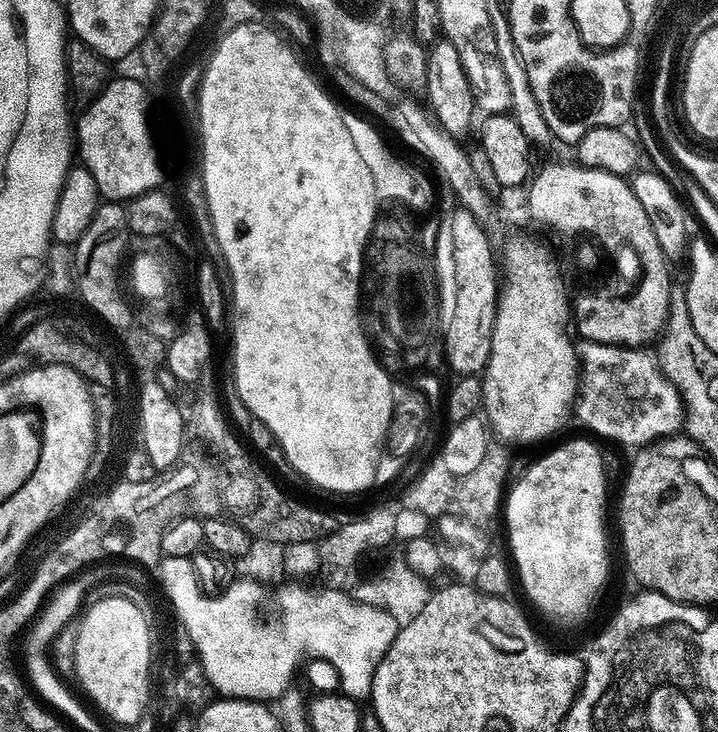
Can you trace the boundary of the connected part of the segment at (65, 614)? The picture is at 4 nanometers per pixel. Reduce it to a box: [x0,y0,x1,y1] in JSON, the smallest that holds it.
[24,570,99,712]

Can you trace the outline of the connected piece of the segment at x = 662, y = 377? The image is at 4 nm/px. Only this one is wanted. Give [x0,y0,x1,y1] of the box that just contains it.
[574,339,685,450]

